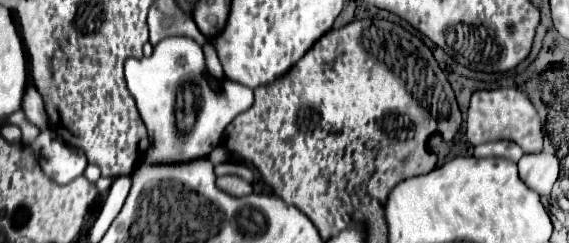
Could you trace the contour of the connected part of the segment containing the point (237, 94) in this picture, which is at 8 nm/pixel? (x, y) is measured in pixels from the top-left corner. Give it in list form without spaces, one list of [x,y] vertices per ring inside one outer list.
[[[169,36],[163,38],[149,58],[129,58],[125,62],[125,80],[131,96],[137,102],[139,114],[149,130],[151,148],[147,150],[145,160],[147,162],[185,162],[195,160],[201,156],[207,156],[217,144],[225,130],[225,126],[241,112],[249,110],[253,106],[253,90],[245,84],[233,82],[229,78],[209,78],[209,72],[205,70],[205,54],[203,48],[187,36]]]

